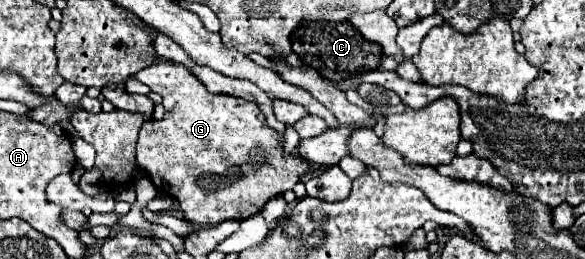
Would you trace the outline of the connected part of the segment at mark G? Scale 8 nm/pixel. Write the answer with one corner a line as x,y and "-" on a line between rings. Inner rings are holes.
159,59
133,77
149,85
153,93
159,93
165,107
163,119
149,119
139,131
137,165
159,191
179,201
187,221
195,225
213,225
227,219
247,219
257,215
271,197
293,189
299,177
309,171
309,161
299,155
283,153
277,131
267,125
255,103
225,93
211,93
183,63

